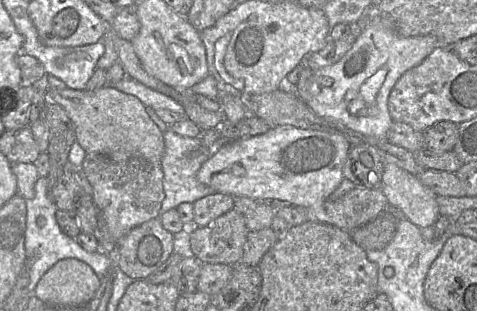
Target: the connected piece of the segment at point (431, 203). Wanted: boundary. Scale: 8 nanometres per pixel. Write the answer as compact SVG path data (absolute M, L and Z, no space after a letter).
M385 162L381 190L390 205L403 212L407 219L419 227L432 226L440 217L437 195L423 185L417 175L414 175L396 164Z

